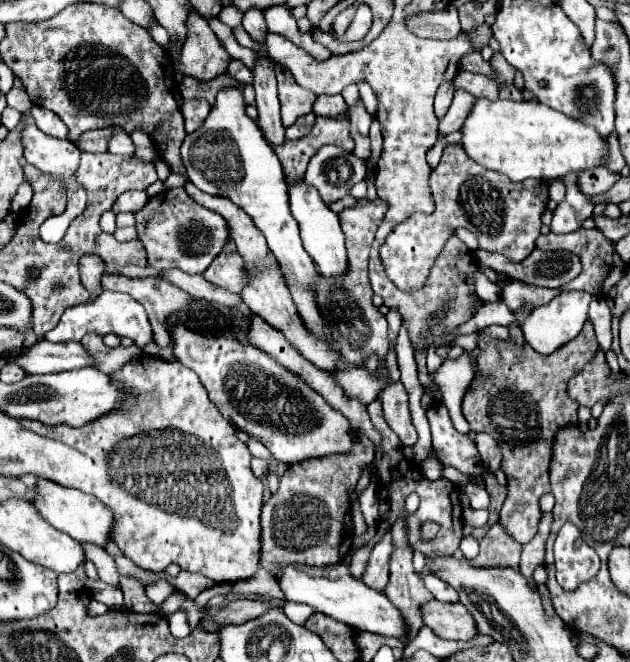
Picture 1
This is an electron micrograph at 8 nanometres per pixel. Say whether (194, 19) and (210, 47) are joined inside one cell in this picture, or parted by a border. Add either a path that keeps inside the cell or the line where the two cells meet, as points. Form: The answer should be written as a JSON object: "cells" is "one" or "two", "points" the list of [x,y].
{"cells":"one","points":[[204,33]]}

